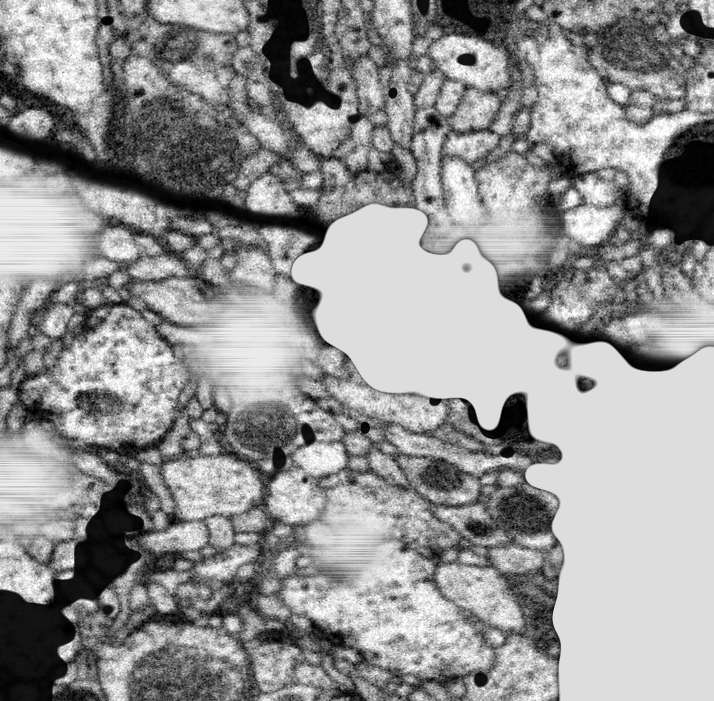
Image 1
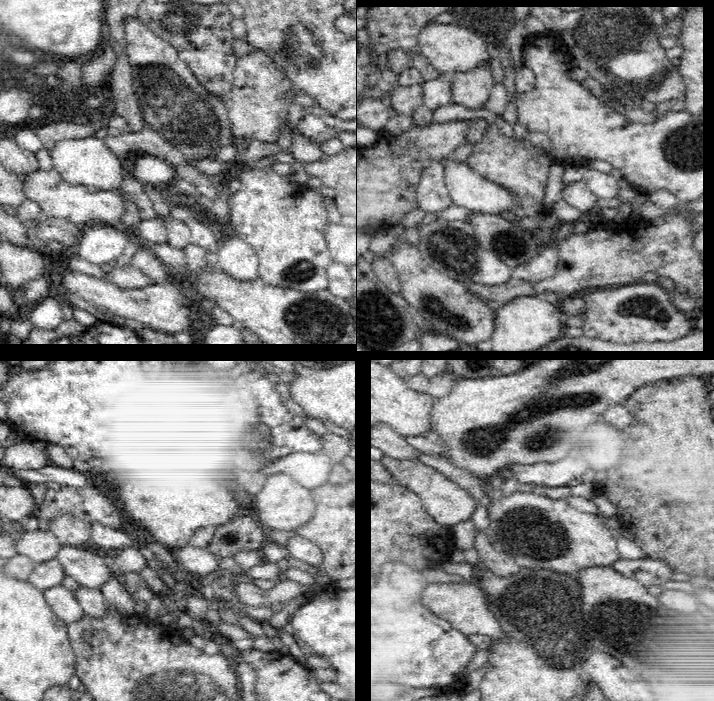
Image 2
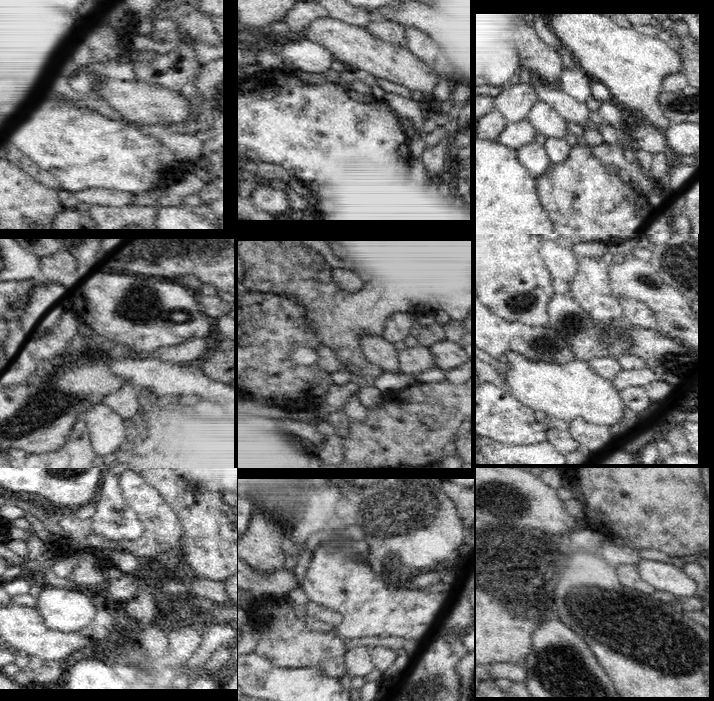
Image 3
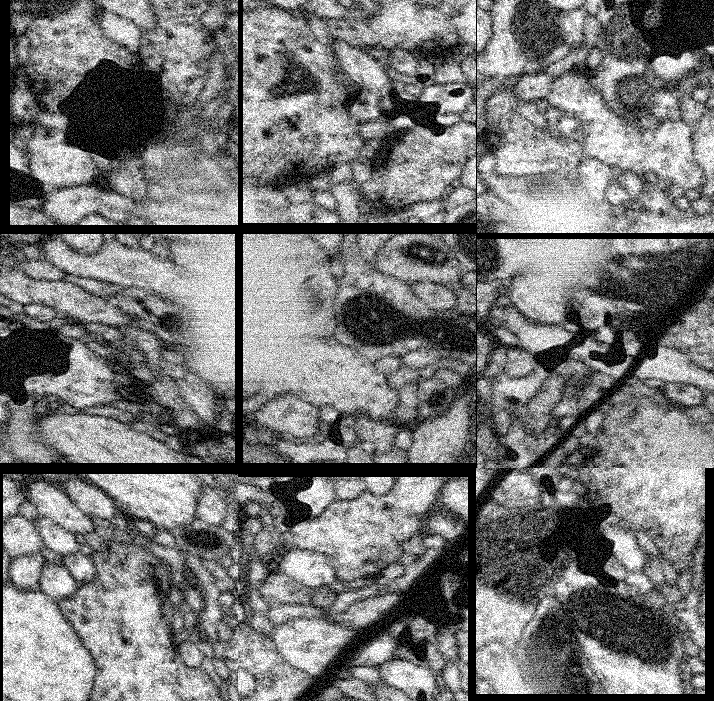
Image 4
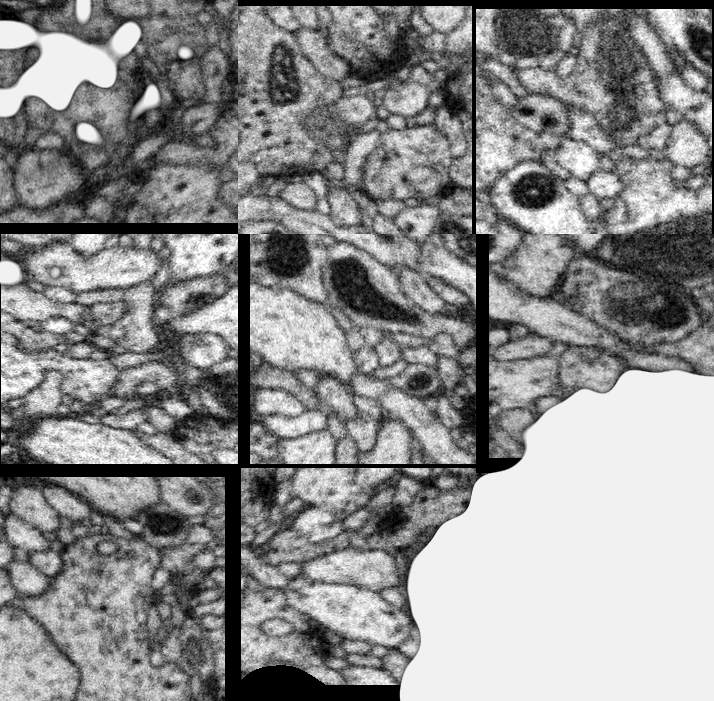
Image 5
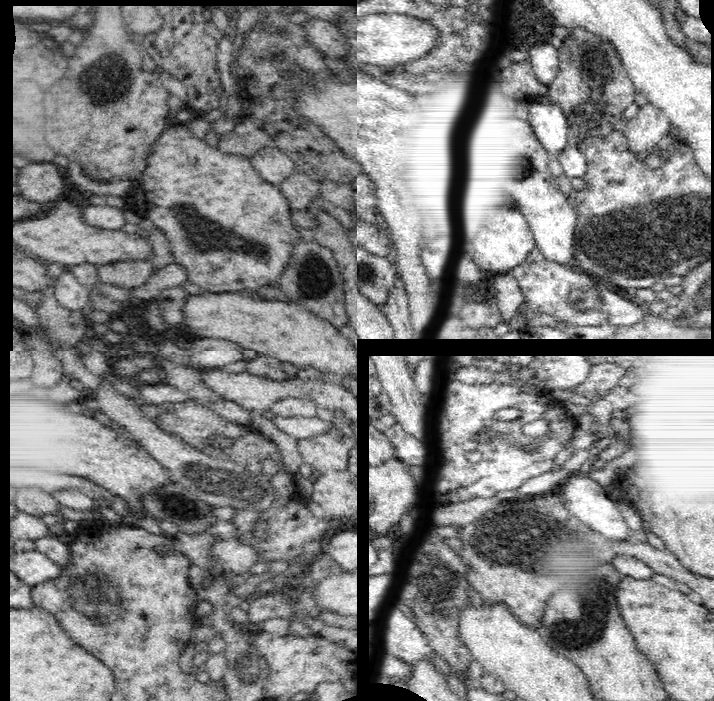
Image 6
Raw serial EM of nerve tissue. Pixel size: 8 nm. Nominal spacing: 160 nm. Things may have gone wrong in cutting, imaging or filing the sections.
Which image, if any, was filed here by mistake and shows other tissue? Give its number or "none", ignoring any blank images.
none

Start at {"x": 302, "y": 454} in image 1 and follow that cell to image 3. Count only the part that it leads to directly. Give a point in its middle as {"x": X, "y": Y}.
{"x": 495, "y": 457}

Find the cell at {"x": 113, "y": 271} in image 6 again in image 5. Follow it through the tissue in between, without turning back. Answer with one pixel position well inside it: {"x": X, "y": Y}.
{"x": 17, "y": 299}

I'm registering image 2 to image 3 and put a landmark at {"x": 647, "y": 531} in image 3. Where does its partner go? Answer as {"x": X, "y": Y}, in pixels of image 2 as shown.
{"x": 683, "y": 551}

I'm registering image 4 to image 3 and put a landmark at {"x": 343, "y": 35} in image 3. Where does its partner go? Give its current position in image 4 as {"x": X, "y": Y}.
{"x": 65, "y": 294}

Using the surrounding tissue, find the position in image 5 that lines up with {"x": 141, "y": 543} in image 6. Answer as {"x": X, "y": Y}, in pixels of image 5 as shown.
{"x": 111, "y": 545}

